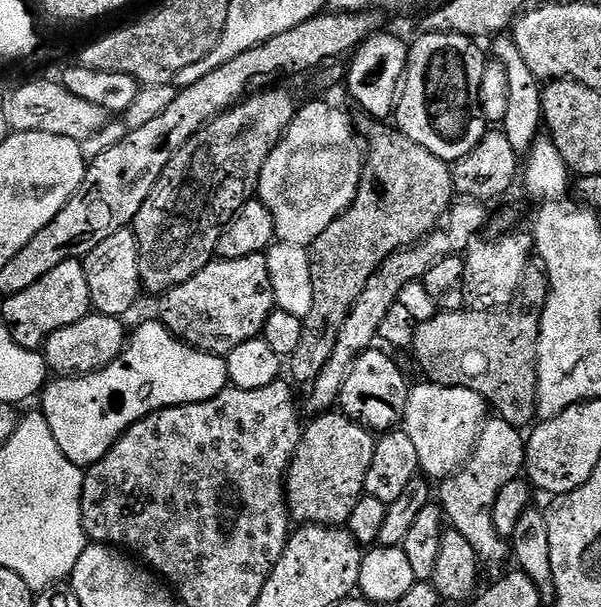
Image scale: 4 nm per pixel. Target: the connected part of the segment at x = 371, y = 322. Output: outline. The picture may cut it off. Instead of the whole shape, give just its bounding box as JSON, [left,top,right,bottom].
[307,197,488,412]

